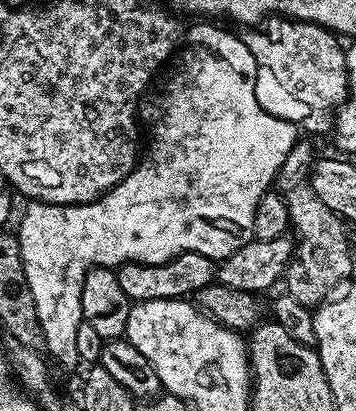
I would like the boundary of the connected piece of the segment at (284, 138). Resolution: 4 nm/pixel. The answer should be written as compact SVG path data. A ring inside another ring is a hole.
M198 21L195 27L190 26L185 30L184 42L169 68L170 76L166 79L162 91L154 95L151 103L143 102L140 107L141 118L146 118L150 126L150 148L145 148L140 162L133 171L124 177L111 191L106 192L101 199L95 199L93 203L40 203L37 201L29 204L26 216L22 224L16 228L16 234L20 241L22 260L24 261L24 273L28 277L28 285L32 289L32 297L36 297L36 313L40 317L40 329L42 330L42 342L49 358L55 363L63 363L66 367L79 366L80 360L76 353L76 333L84 322L82 318L82 306L80 305L80 293L84 289L84 277L90 272L91 267L108 267L117 269L124 263L147 263L156 265L166 263L184 253L200 253L204 257L215 261L227 259L236 249L240 249L251 239L255 238L254 222L256 221L256 205L260 205L260 197L265 191L271 190L272 184L277 180L278 171L284 165L285 158L290 150L295 147L296 131L295 124L280 117L274 117L260 107L260 92L258 92L258 75L260 68L252 49L248 49L245 38L240 34L233 35L222 27L217 27L214 21Z

